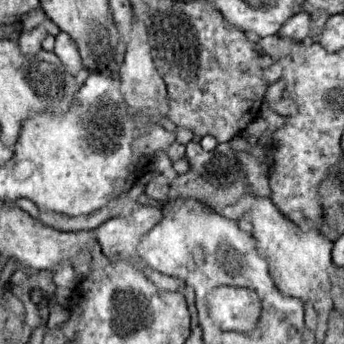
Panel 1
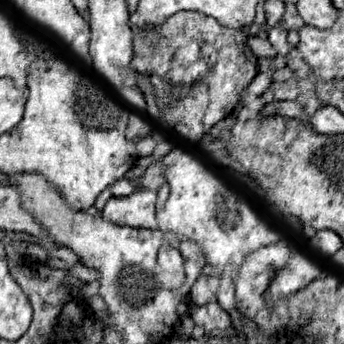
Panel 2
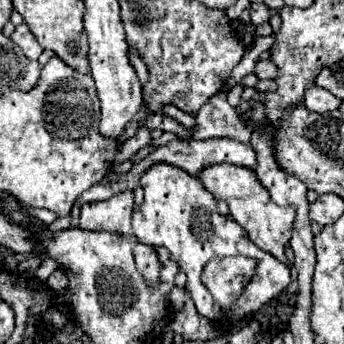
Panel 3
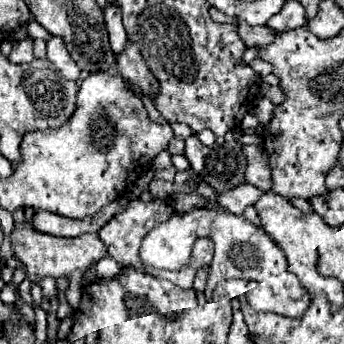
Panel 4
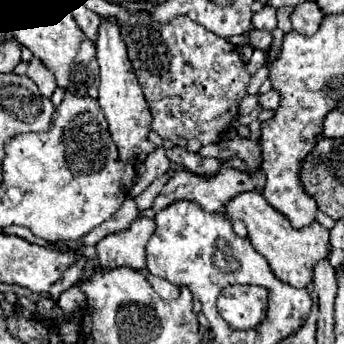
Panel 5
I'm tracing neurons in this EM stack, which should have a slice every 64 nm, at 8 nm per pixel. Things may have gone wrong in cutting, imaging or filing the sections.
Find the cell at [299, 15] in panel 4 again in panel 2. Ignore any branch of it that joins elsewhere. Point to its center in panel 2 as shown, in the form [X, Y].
[276, 7]

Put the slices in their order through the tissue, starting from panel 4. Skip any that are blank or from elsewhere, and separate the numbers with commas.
4, 1, 5, 3, 2

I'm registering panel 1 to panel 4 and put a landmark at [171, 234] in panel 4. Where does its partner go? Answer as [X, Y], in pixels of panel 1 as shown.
[166, 237]

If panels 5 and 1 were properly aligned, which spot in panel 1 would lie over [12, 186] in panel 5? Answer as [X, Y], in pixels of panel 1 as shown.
[24, 159]

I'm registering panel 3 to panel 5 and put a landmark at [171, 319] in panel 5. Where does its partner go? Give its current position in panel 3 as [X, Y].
[149, 288]

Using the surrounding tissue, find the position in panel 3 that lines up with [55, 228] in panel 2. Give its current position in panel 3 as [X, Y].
[31, 238]

